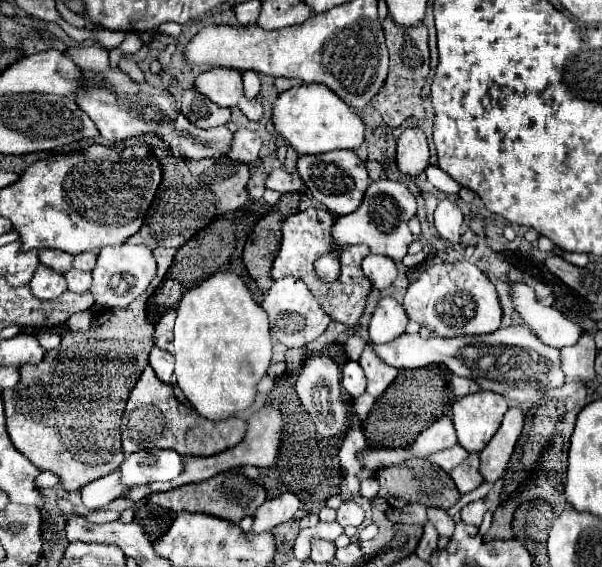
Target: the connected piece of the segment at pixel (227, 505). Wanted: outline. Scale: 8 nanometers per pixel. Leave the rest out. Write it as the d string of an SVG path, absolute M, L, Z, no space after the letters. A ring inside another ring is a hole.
M219 473L207 481L201 481L201 483L191 483L191 485L181 485L173 491L165 491L165 493L153 493L149 495L149 501L159 505L159 507L165 507L165 509L171 509L175 513L179 511L199 511L199 513L207 513L207 515L213 515L213 517L221 517L225 521L231 521L231 523L239 523L239 519L243 517L249 517L257 511L257 507L265 501L265 489L249 479L241 479L239 481L233 481L227 477L227 473Z

